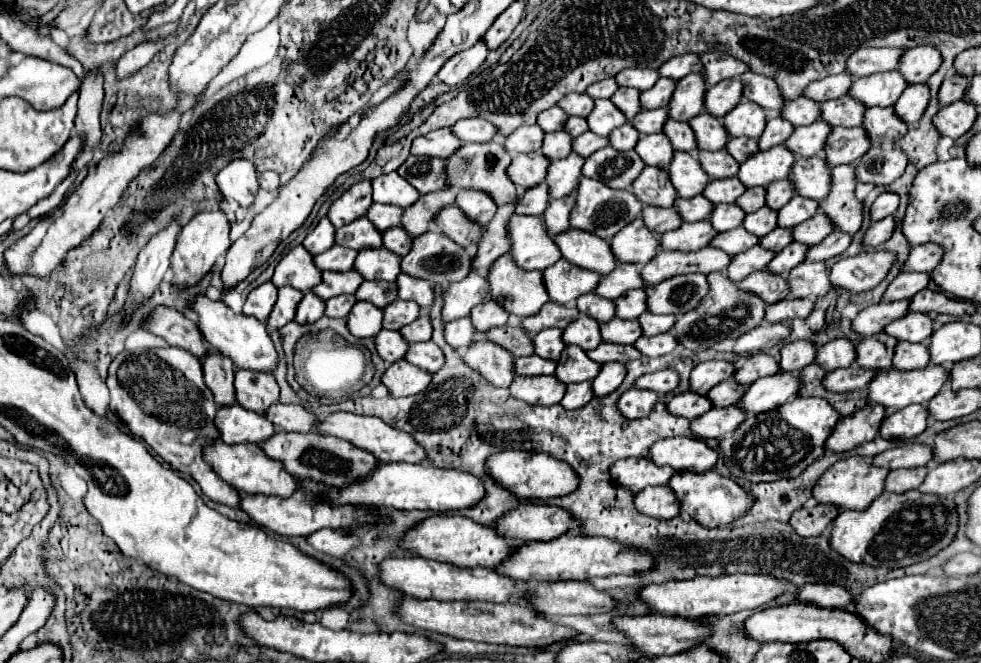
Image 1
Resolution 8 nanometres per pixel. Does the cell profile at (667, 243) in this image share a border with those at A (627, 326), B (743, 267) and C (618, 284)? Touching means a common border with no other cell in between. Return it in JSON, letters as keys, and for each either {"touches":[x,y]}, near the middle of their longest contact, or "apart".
{"A":"apart","B":"apart","C":"apart"}

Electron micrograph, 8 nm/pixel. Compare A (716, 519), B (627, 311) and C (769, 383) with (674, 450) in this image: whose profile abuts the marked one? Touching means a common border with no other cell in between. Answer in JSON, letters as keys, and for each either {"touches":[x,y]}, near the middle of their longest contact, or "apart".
{"A":{"touches":[695,472]},"B":"apart","C":"apart"}

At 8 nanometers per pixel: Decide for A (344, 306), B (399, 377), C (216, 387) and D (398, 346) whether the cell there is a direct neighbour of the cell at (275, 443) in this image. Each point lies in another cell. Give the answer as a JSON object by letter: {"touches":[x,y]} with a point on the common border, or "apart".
{"A":"apart","B":"apart","C":"apart","D":"apart"}

